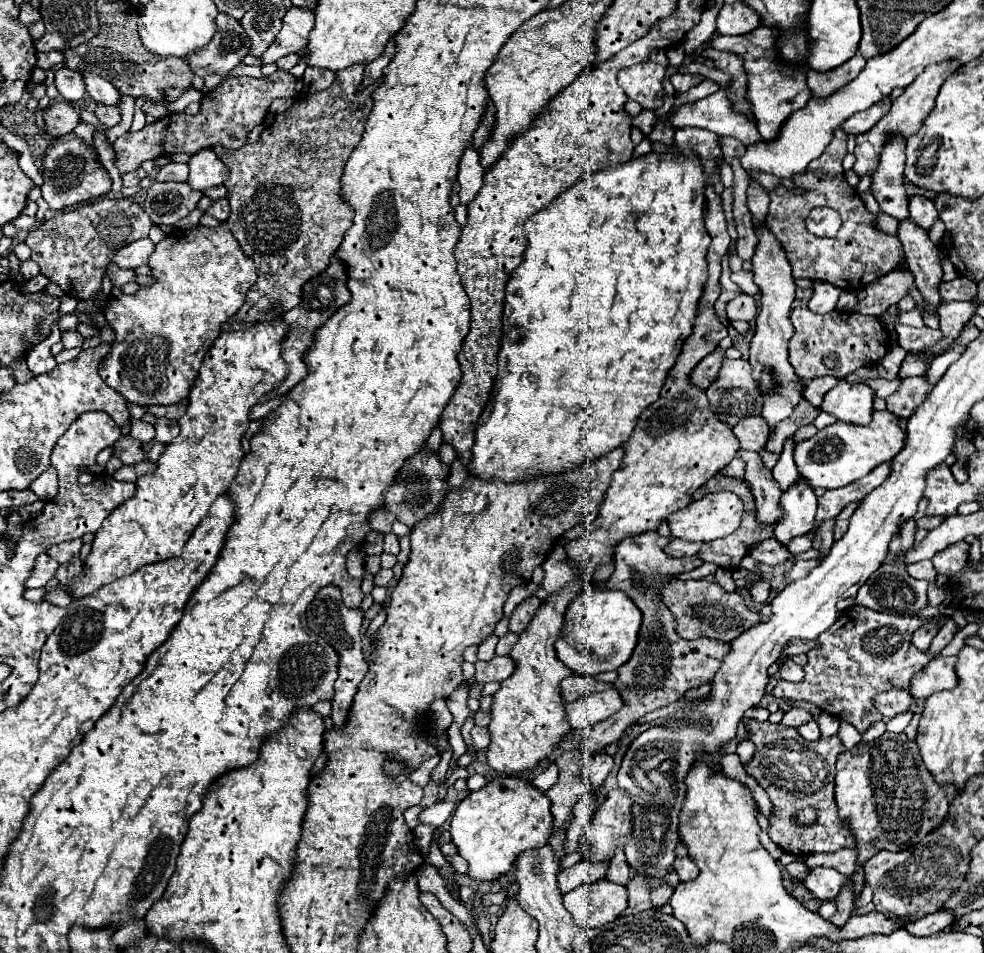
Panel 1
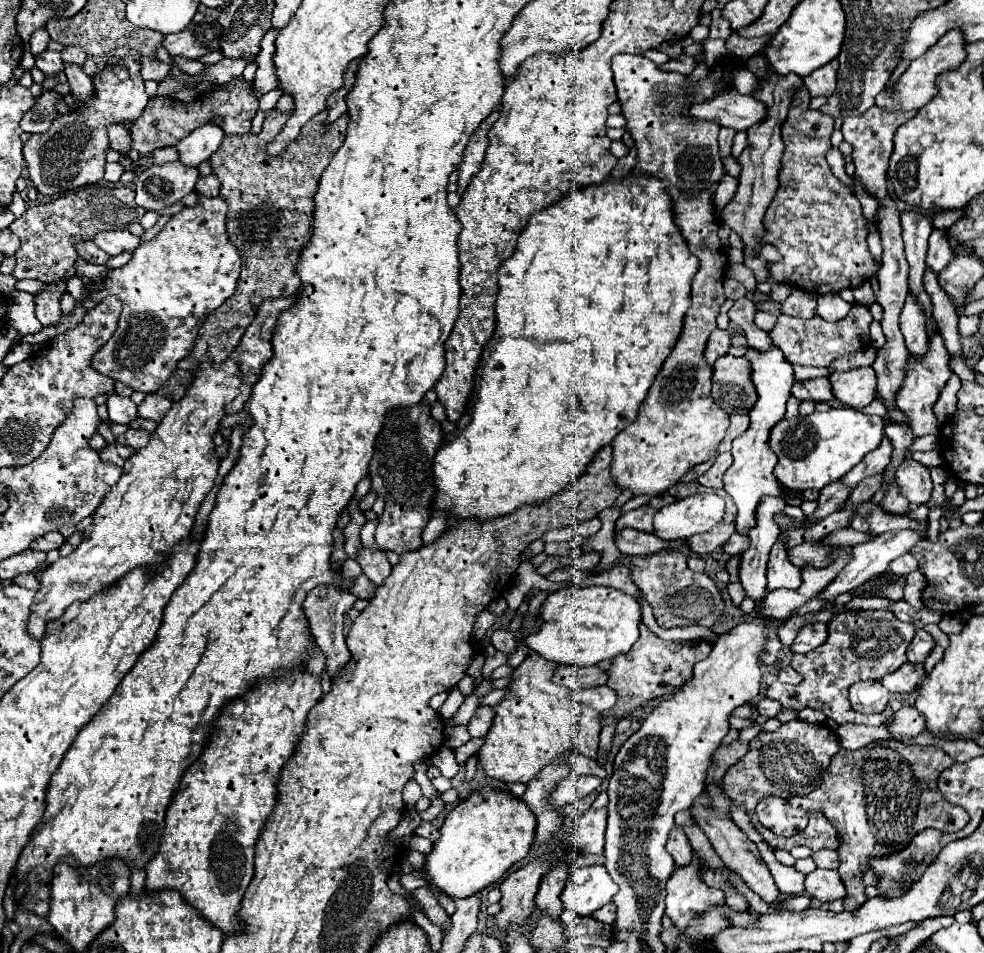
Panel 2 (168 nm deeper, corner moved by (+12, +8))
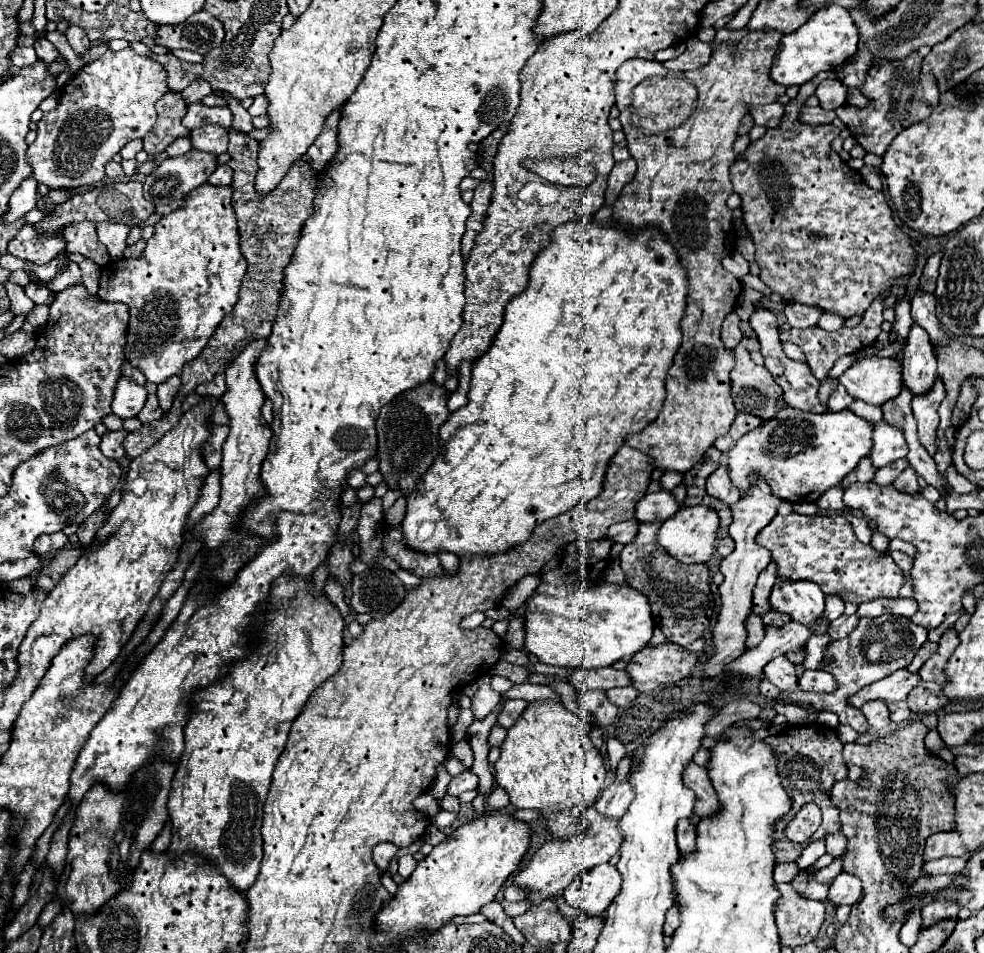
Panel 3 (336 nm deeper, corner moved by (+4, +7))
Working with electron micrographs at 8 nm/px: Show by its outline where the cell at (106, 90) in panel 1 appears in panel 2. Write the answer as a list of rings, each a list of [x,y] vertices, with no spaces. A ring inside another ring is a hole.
[[[64,48],[62,50],[62,60],[66,64],[78,64],[78,66],[82,66],[84,60],[86,60],[86,54],[84,54],[82,48]]]

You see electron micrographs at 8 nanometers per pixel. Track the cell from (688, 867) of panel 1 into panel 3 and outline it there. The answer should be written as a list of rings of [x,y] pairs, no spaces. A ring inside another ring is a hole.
[[[682,819],[676,825],[676,841],[678,841],[678,849],[682,855],[694,851],[696,847],[696,825],[690,823],[690,819]]]

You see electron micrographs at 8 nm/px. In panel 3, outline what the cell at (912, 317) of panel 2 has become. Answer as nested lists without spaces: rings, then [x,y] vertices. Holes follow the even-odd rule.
[[[918,325],[912,327],[908,343],[904,347],[902,369],[904,369],[904,387],[912,395],[928,393],[930,385],[934,385],[936,381],[936,357],[932,353],[930,337]]]

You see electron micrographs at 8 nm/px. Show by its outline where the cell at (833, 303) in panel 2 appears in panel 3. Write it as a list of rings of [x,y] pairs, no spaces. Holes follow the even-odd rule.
[[[824,313],[818,321],[818,327],[826,329],[826,331],[838,331],[838,329],[842,329],[842,325],[844,325],[844,319],[834,313]]]

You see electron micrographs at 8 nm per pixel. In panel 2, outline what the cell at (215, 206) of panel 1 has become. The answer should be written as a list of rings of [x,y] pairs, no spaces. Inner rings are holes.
[[[212,174],[210,176],[204,176],[196,184],[196,192],[200,196],[216,196],[220,192],[220,182]]]

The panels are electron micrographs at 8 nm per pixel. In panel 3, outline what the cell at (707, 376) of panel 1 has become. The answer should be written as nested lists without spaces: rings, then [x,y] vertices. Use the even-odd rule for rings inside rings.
[[[734,311],[728,313],[722,323],[722,341],[728,349],[734,349],[742,341],[742,333],[740,333],[738,323],[740,323],[740,317]]]

